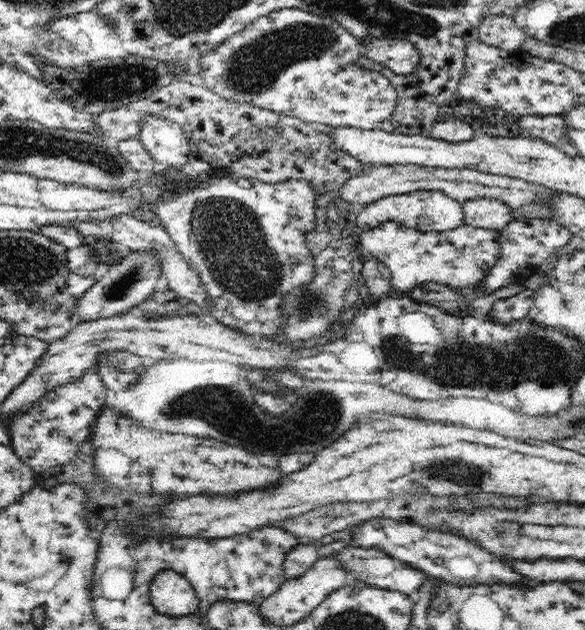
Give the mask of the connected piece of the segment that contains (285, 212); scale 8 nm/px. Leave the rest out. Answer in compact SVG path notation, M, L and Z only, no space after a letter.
M231 176L230 178L215 180L208 186L203 184L202 186L189 188L182 194L179 194L177 199L159 205L155 213L158 223L166 229L177 251L183 256L183 260L189 264L193 273L197 274L197 278L199 278L199 282L203 286L203 292L205 292L205 297L203 297L205 313L209 313L215 321L231 330L235 330L235 332L239 332L239 334L243 334L243 336L251 336L271 342L285 342L286 313L284 313L284 305L286 304L286 297L291 292L299 290L300 287L311 285L317 275L315 256L311 254L309 247L307 247L307 233L311 233L311 231L317 229L322 230L330 225L324 214L324 205L325 202L318 196L317 192L311 187L311 184L305 180L291 180L285 183L268 184L267 182L254 180L253 178L243 179Z

